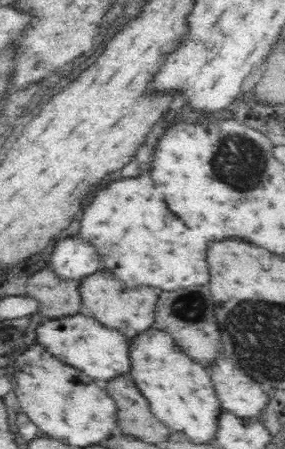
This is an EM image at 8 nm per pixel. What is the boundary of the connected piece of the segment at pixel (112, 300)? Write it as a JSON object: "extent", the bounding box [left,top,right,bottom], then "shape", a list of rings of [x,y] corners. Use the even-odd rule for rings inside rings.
{"extent":[80,272,158,338],"shape":[[[100,272],[100,274],[92,274],[92,278],[84,278],[80,282],[80,294],[82,294],[82,302],[84,306],[92,312],[92,316],[104,324],[104,326],[112,326],[116,330],[120,330],[124,336],[134,338],[142,332],[146,332],[152,324],[154,324],[154,308],[158,302],[158,294],[154,288],[136,288],[136,302],[134,302],[134,310],[128,312],[128,308],[124,306],[124,296],[130,294],[132,290],[126,290],[126,286],[114,278],[110,272]]]}

